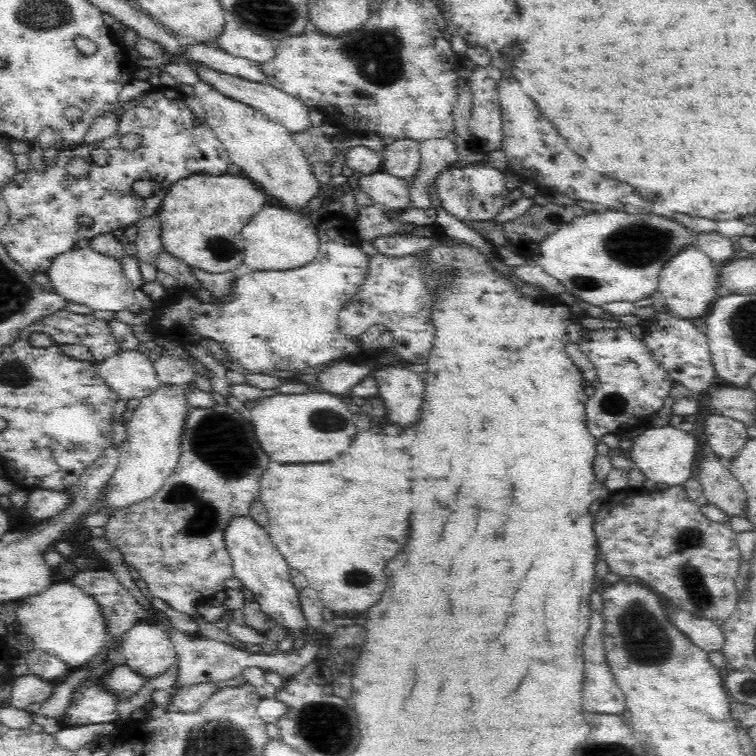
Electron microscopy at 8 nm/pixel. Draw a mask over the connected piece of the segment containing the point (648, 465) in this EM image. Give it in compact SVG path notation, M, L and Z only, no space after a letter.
M665 425L646 429L643 434L633 439L629 459L636 463L642 474L659 485L682 486L683 482L690 479L694 472L696 450L698 450L698 441L692 434Z

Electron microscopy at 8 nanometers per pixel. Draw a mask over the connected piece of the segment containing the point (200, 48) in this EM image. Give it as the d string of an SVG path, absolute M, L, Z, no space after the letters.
M204 43L188 45L183 50L184 62L197 62L224 74L266 83L266 74L259 62L232 56L224 49L214 49Z

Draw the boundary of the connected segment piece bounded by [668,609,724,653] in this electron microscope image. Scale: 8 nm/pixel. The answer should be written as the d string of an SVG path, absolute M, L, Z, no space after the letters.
M672 610L670 622L685 634L696 646L706 652L721 651L724 646L724 633L719 622L698 618L685 610Z

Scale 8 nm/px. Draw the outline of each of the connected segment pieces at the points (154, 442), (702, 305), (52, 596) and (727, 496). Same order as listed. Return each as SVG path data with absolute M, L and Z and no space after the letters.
M199 374L185 384L176 386L161 384L156 392L140 398L140 405L133 410L134 416L125 423L126 439L119 445L119 463L107 482L100 510L109 510L112 513L120 508L128 508L144 498L150 498L164 486L179 462L184 421L191 410L185 388L192 385L210 393L212 392L210 379L211 375Z
M685 246L674 255L674 258L665 262L660 272L657 295L668 308L667 311L674 312L681 317L684 316L684 319L698 318L702 314L704 318L718 298L716 296L718 282L718 268L712 266L712 259L702 251L696 250L696 246Z
M60 582L40 592L22 598L18 608L18 622L28 640L34 642L35 648L40 648L48 654L57 656L71 669L81 668L108 642L106 622L95 600L72 582Z
M707 450L698 462L698 478L710 505L722 509L729 517L745 516L747 502L743 486L723 459Z

